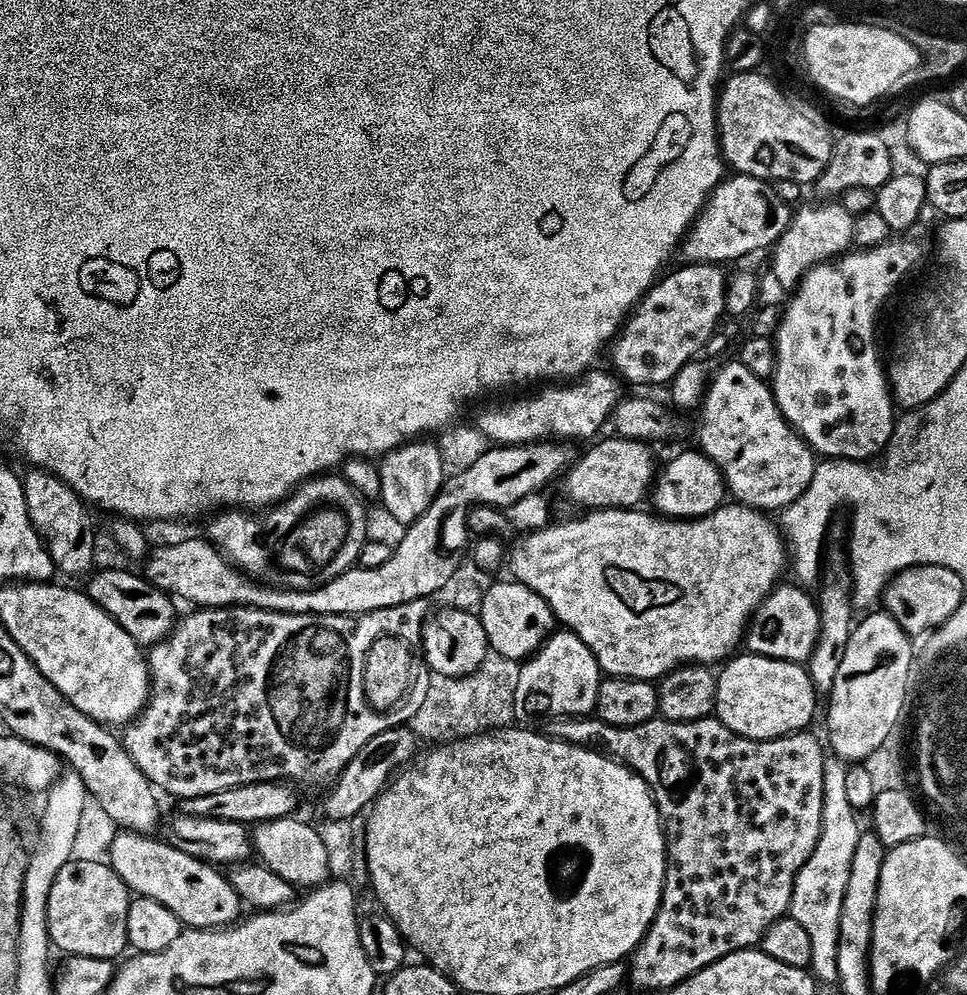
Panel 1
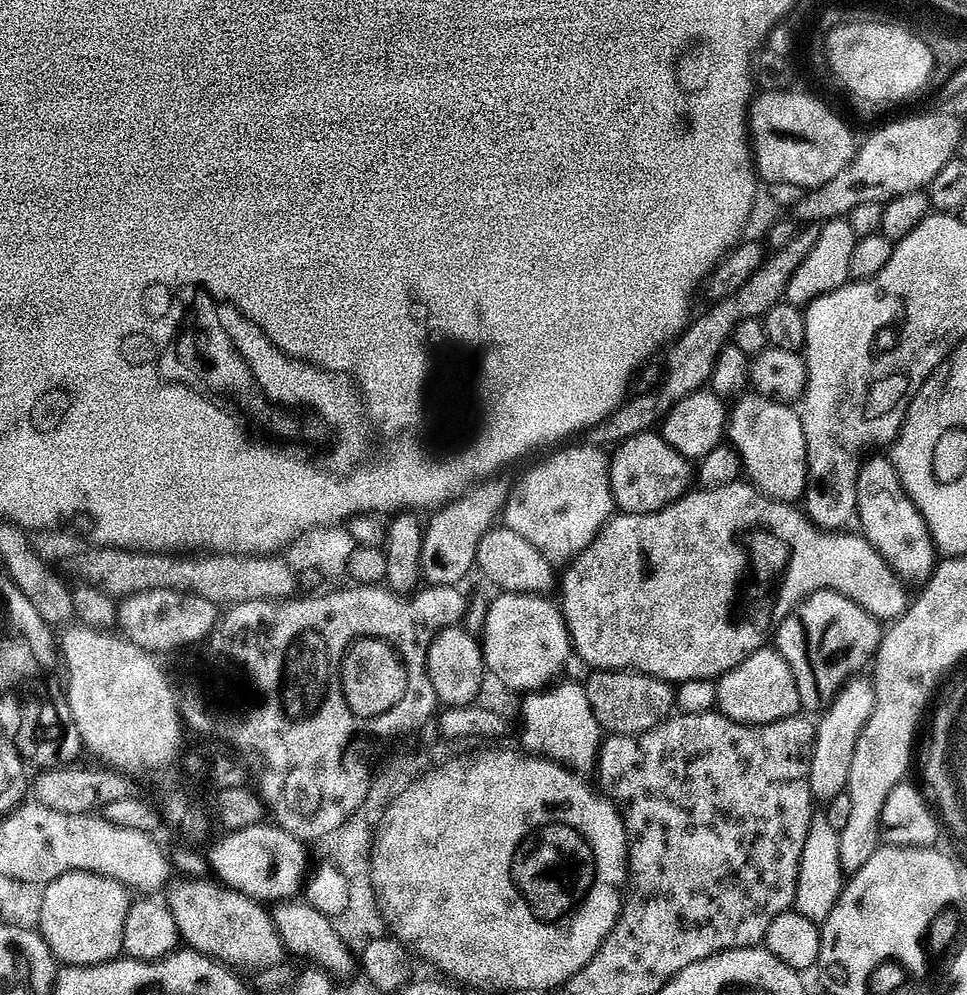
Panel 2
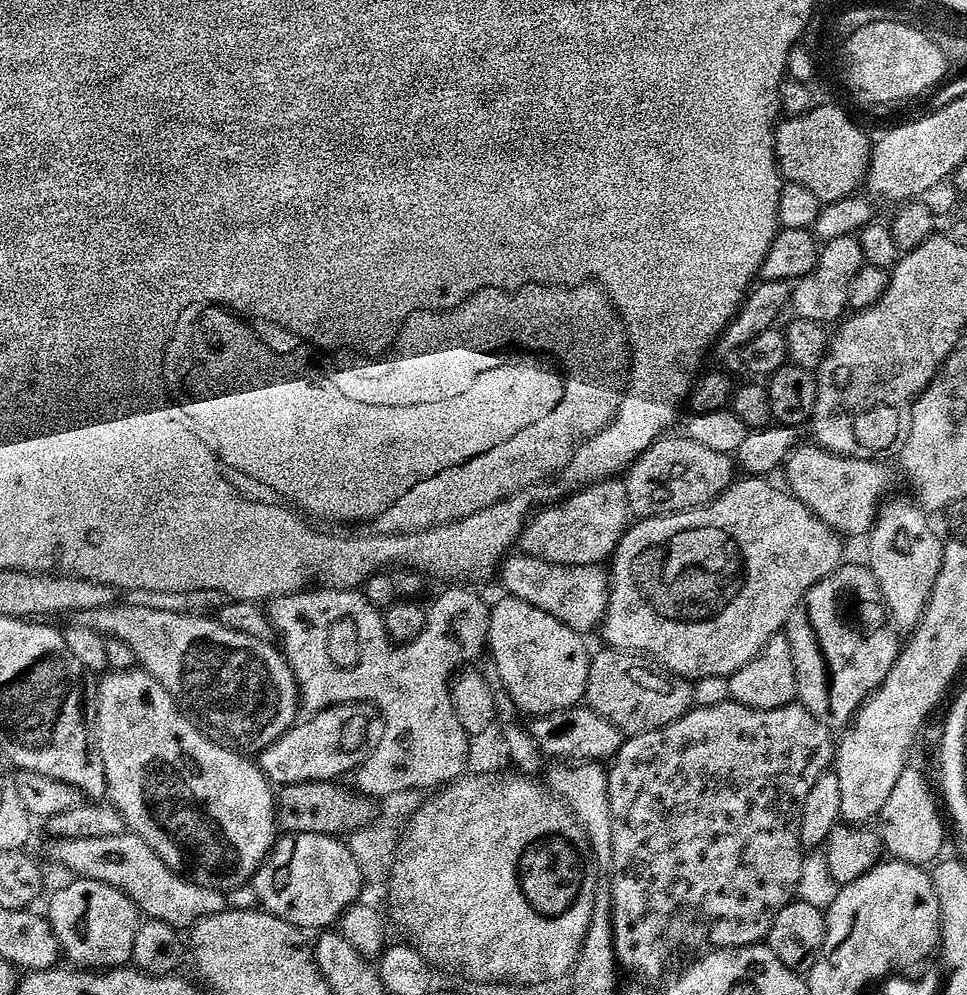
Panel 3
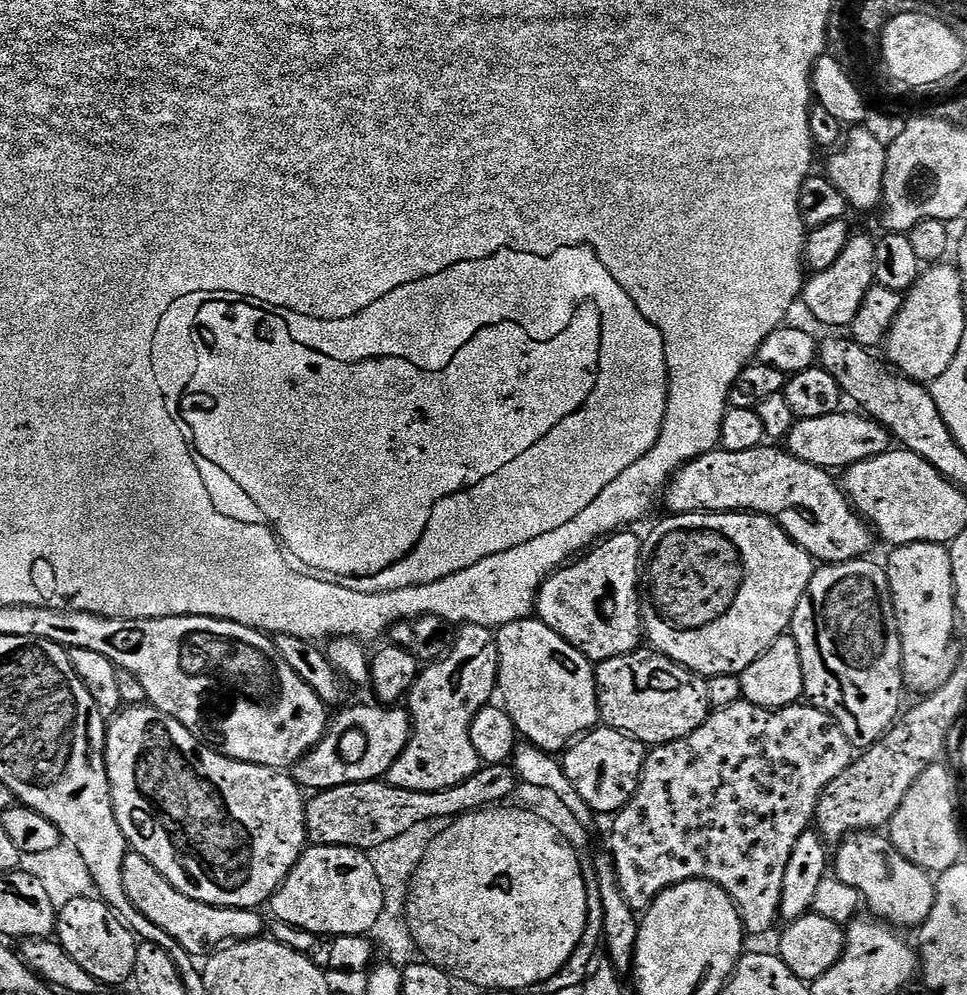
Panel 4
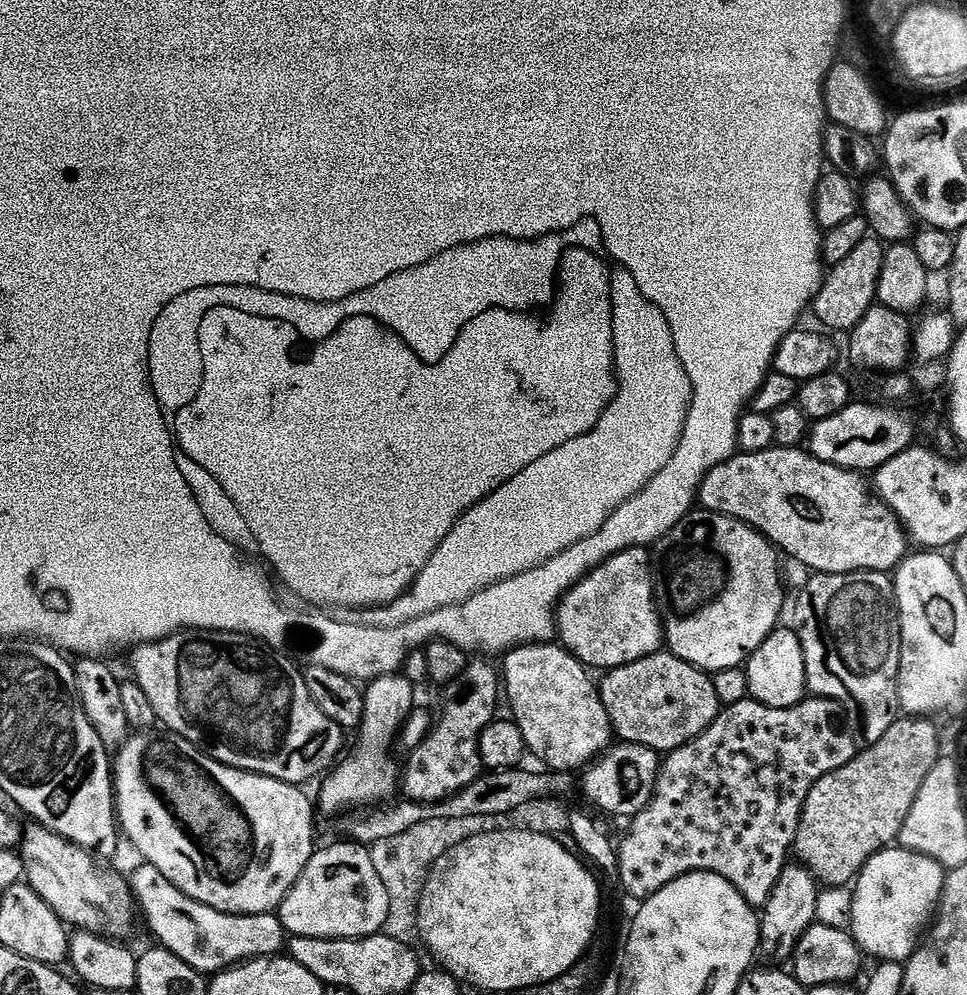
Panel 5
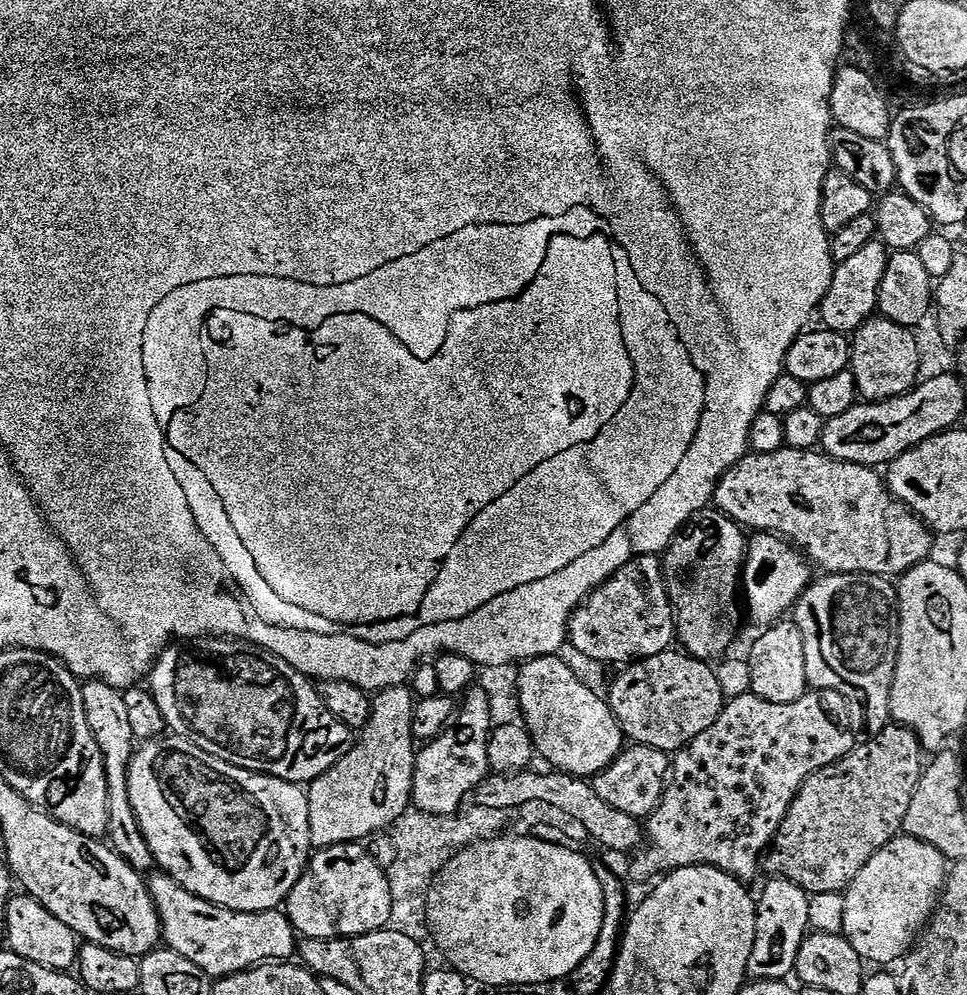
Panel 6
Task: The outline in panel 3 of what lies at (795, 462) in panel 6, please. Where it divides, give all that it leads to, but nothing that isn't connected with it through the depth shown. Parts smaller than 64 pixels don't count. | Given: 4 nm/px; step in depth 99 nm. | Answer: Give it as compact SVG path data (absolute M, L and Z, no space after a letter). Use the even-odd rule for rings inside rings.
M661 438L651 444L627 469L628 481L624 480L622 485L628 495L628 511L640 520L654 520L713 504L734 483L734 460L731 455L710 450L687 438L668 439Z

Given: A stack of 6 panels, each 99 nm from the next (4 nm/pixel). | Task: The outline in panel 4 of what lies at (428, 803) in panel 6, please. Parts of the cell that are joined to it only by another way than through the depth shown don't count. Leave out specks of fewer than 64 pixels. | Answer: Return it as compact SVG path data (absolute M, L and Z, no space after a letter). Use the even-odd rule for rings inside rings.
M463 625L455 633L454 643L448 654L435 663L429 663L416 679L420 681L420 688L412 688L406 697L406 708L411 719L411 736L401 756L389 769L386 780L387 783L402 790L415 792L446 790L450 786L458 786L458 782L466 782L466 778L479 772L482 767L478 750L474 750L474 742L470 742L470 726L476 715L493 703L492 695L495 697L498 692L500 655L496 632L484 626Z

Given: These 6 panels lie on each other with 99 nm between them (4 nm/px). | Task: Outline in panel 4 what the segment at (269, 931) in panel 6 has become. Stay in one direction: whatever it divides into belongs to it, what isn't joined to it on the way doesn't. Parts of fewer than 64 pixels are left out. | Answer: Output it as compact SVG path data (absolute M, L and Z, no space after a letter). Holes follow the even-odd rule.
M129 851L124 857L124 885L130 902L148 919L153 929L165 932L178 947L192 956L207 957L213 950L219 949L225 942L258 940L265 935L266 924L259 911L251 908L219 908L206 902L186 898L146 858L137 852Z

